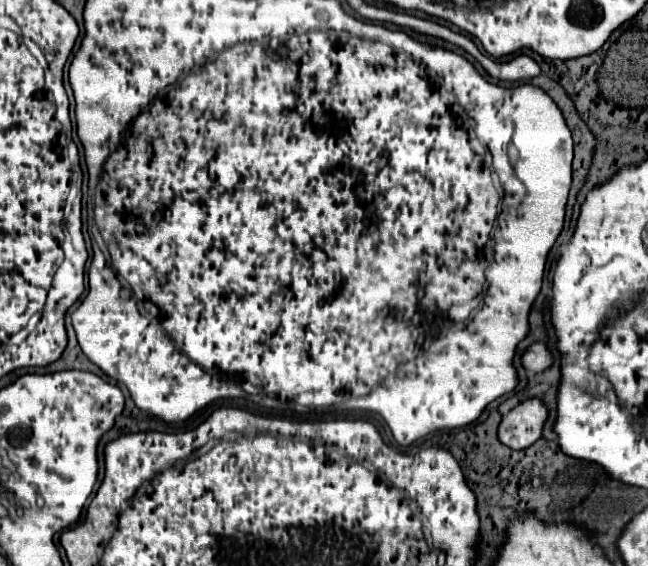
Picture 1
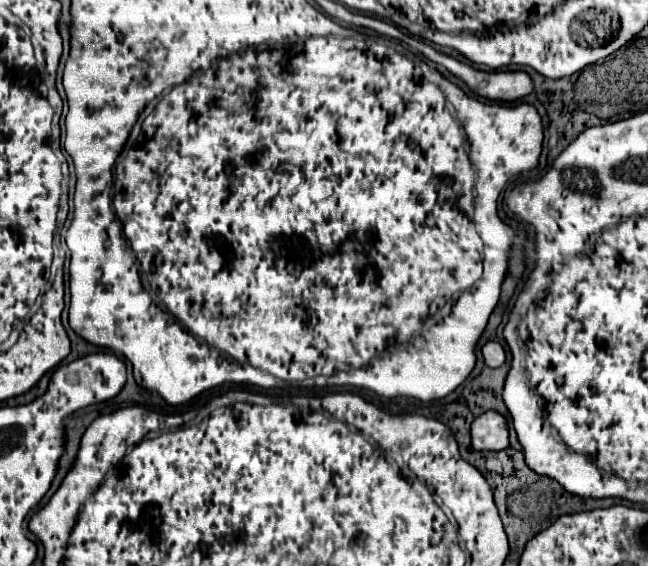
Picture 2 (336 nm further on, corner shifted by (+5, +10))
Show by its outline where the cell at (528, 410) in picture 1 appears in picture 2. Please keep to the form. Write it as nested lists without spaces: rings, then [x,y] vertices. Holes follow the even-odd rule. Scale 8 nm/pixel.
[[[487,411],[471,423],[471,443],[479,451],[503,451],[509,447],[509,429],[503,415]]]

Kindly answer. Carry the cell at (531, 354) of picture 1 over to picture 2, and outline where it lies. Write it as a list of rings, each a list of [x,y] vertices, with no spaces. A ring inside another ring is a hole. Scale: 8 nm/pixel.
[[[487,341],[481,347],[481,353],[487,367],[501,367],[505,363],[505,351],[497,341]]]

